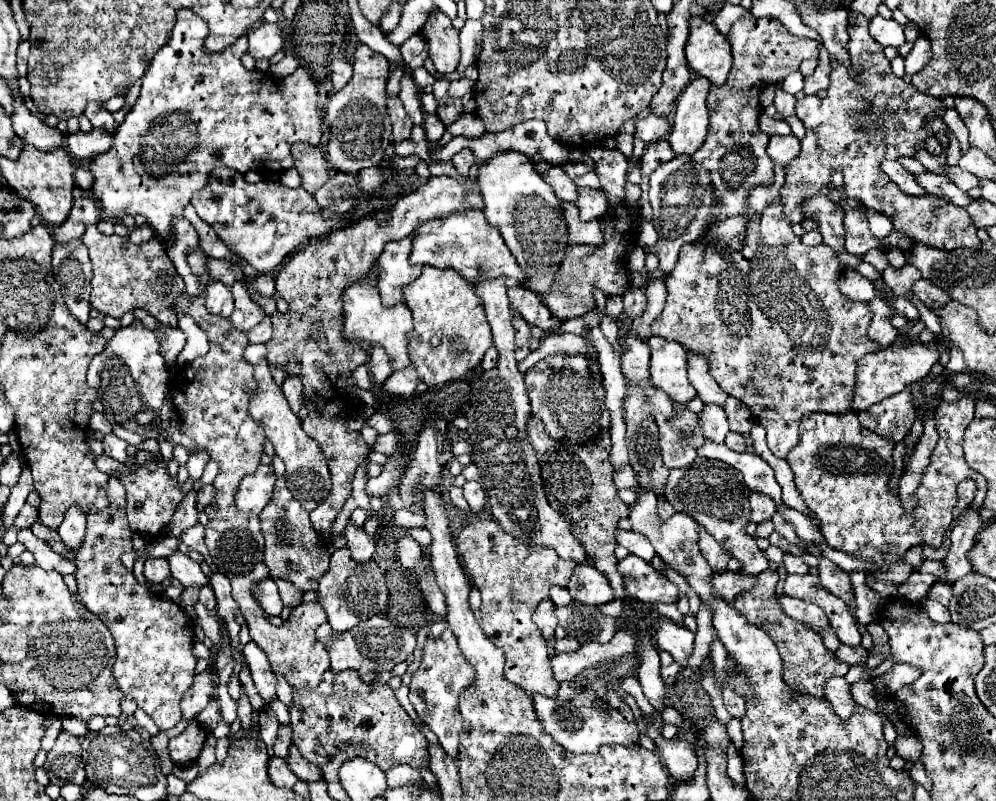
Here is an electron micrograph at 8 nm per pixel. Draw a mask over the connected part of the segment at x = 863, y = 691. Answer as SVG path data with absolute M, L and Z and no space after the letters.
M860 680L860 682L852 684L852 694L854 694L854 700L856 700L860 706L878 712L878 704L876 704L872 680Z

